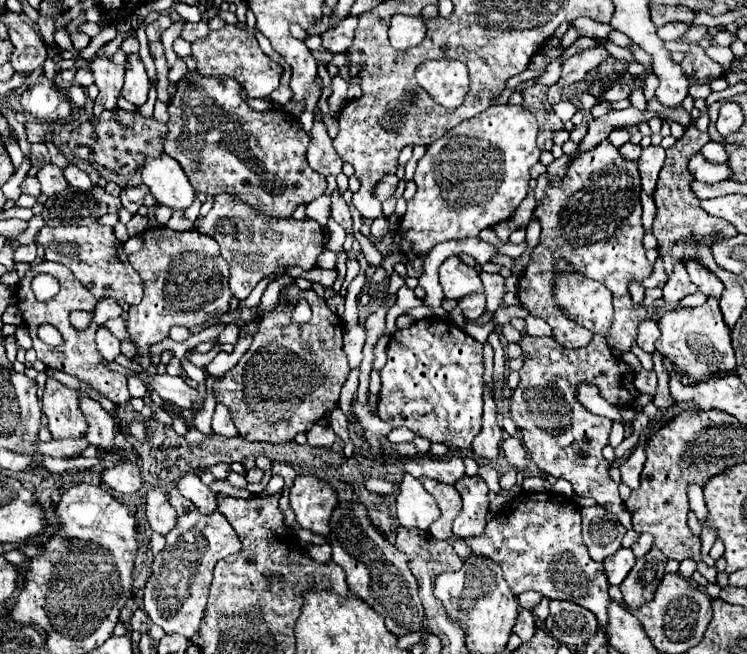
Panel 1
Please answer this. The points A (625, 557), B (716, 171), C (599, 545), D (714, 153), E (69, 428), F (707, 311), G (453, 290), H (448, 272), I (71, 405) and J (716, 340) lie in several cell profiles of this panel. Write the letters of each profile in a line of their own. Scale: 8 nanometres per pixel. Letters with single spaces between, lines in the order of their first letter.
A
B
C
D
E I
F J
G H

